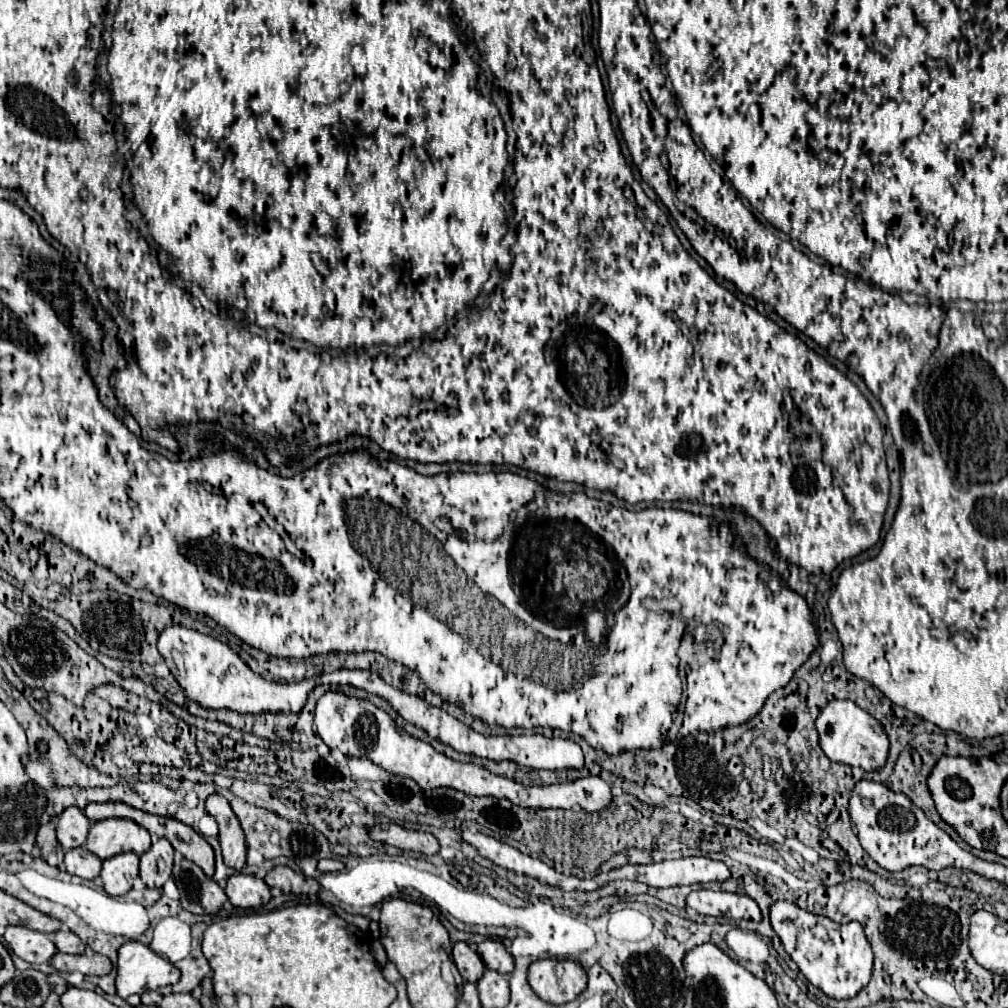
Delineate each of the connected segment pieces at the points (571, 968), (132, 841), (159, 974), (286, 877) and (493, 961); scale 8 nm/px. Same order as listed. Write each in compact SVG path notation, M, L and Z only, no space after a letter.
M540 959L530 965L528 983L542 1001L562 1005L586 989L586 971L572 961Z
M102 819L92 823L86 847L102 861L118 853L146 853L150 849L150 833L130 819Z
M128 941L118 951L118 977L116 995L126 999L132 993L142 995L144 991L174 985L180 979L180 971L154 953L148 945Z
M274 867L272 871L268 871L264 881L270 887L278 887L284 893L292 893L292 895L310 895L320 891L320 883L316 879L304 877L302 873L292 871L290 867Z
M486 939L478 943L478 955L482 957L484 965L492 971L508 975L514 971L514 957L506 951L504 943L498 939Z

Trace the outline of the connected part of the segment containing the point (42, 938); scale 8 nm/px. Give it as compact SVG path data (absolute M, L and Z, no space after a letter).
M10 925L4 933L12 951L28 963L48 963L58 951L52 937L22 925Z

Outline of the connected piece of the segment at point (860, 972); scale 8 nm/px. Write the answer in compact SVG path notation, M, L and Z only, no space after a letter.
M778 901L770 907L770 921L800 973L828 997L850 999L868 985L872 977L872 949L860 923L840 925L828 917L802 911L796 903L788 901Z

